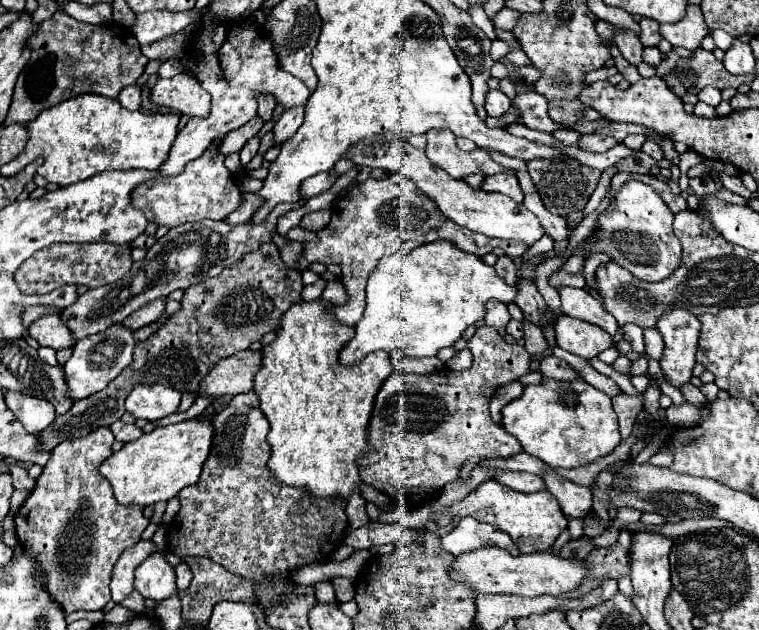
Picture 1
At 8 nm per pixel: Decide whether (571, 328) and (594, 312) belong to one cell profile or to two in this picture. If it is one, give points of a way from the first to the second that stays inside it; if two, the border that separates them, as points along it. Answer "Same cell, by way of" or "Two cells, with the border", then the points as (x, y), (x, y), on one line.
Two cells, with the border (562, 315), (583, 319), (584, 321), (589, 320), (590, 323), (598, 325), (598, 327), (601, 327), (613, 336)

